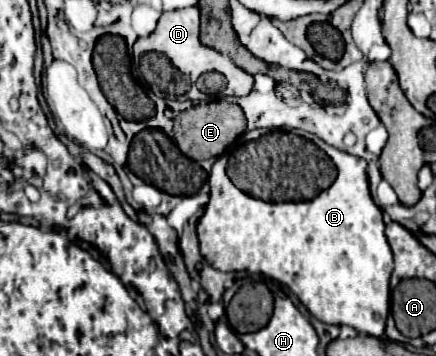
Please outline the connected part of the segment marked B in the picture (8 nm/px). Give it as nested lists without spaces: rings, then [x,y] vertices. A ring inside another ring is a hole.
[[[306,133],[304,137],[318,147],[324,147],[325,153],[336,159],[338,175],[332,187],[324,189],[320,195],[316,195],[316,199],[308,203],[266,203],[262,199],[246,195],[228,179],[228,156],[223,154],[212,165],[208,177],[210,201],[206,203],[206,209],[196,225],[200,253],[218,271],[260,274],[288,287],[302,301],[302,305],[324,323],[350,325],[360,333],[380,337],[385,332],[386,317],[390,309],[392,251],[384,235],[382,211],[370,195],[366,161],[324,143],[312,133]]]

